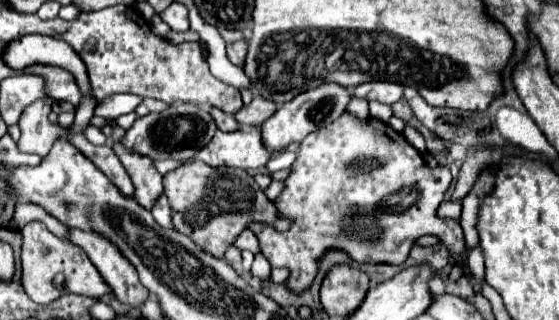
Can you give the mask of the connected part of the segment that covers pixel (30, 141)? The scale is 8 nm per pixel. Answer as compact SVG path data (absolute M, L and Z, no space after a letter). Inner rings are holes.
M39 99L23 111L19 119L21 137L17 141L17 149L21 153L37 153L39 157L45 157L56 140L69 134L66 128L51 123L47 115L49 115L47 99Z

